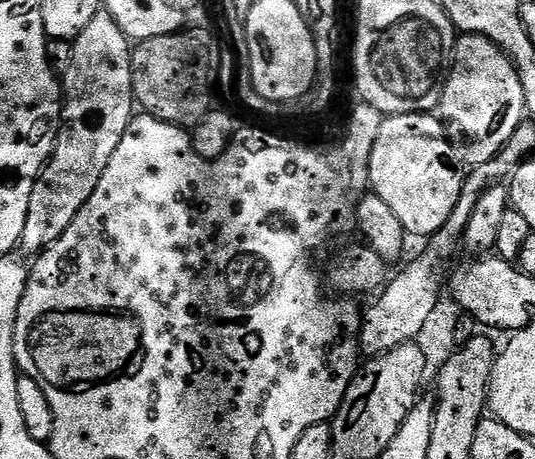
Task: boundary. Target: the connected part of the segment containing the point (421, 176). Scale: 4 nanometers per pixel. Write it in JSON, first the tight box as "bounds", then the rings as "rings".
{"bounds":[369,114,467,237],"rings":[[[437,114],[388,115],[380,125],[376,145],[372,145],[369,186],[396,213],[407,236],[429,237],[452,217],[452,209],[460,201],[467,177],[462,167],[463,160]]]}

